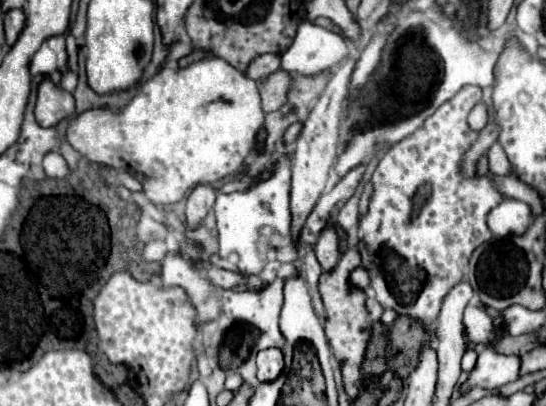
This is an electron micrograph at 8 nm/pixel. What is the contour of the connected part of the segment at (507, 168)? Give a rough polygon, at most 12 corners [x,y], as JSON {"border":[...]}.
{"border":[[499,141],[491,145],[489,171],[493,175],[509,175],[511,163]]}

